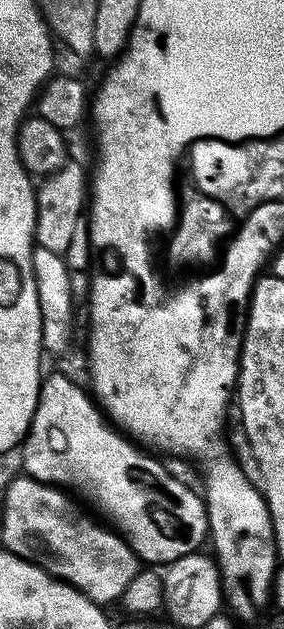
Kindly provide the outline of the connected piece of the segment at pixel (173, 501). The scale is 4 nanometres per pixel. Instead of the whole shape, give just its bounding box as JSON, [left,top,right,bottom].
[19,373,210,567]

